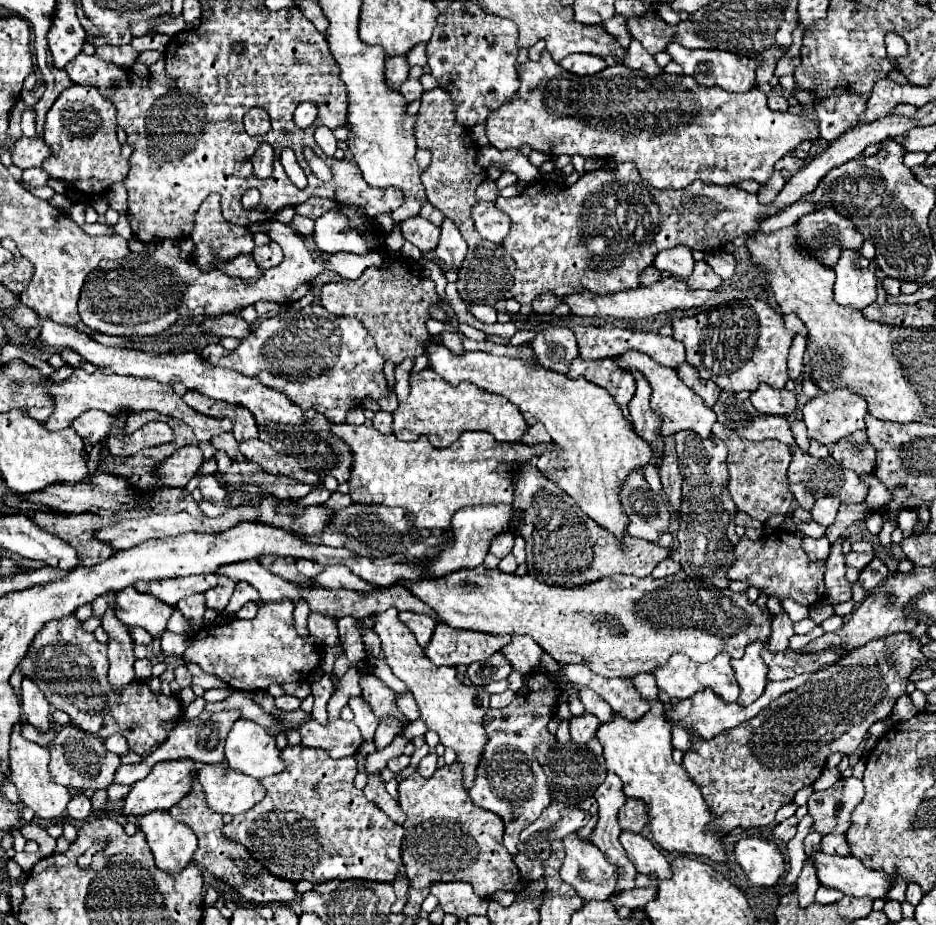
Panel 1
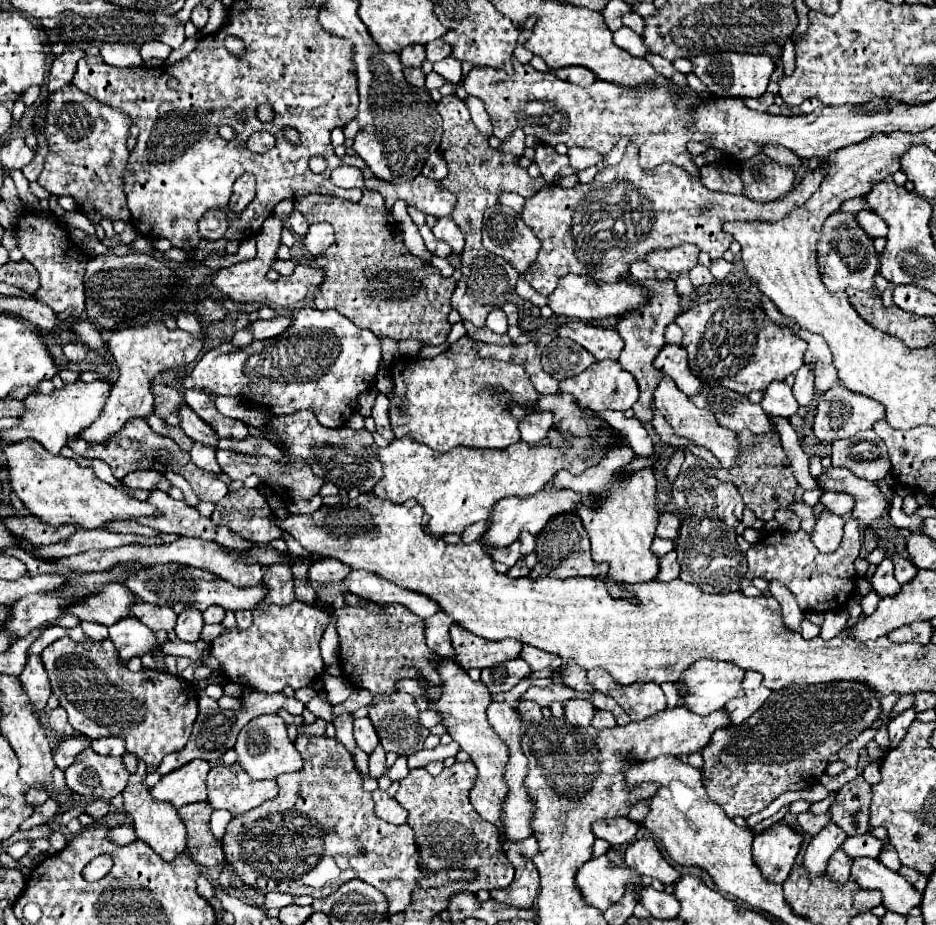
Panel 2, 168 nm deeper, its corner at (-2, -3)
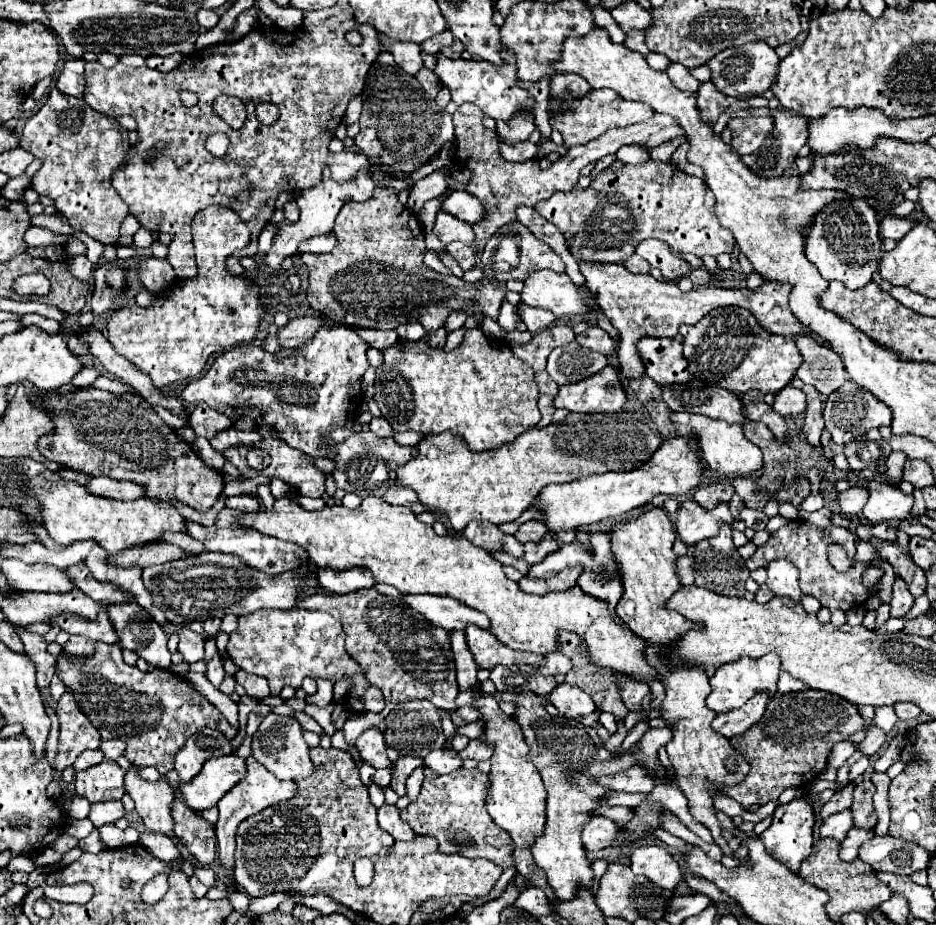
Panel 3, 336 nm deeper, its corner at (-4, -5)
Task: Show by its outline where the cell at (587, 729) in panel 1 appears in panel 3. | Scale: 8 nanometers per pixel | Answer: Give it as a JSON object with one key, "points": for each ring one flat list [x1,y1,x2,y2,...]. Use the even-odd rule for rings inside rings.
{"points":[[567,683,563,685,557,685,549,695,547,699,559,709,559,713,563,713,567,719,579,719,579,717,587,717,589,713,595,711,595,703,593,699,581,691,581,689,575,689]]}

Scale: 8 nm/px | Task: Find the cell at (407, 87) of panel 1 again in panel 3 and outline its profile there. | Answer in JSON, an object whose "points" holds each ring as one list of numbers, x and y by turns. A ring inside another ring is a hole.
{"points":[[383,37,383,43,387,43,387,47,391,47,391,53,397,61,397,65,409,73,409,75,417,75,419,69,423,67,423,59,421,59,421,47,417,43,395,43,387,37]]}

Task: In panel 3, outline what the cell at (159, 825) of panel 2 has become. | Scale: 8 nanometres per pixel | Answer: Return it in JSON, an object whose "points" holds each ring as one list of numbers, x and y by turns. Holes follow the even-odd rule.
{"points":[[131,769,125,775,125,789,135,801,135,811,141,815,143,825,147,831,171,835,173,831,173,817,171,817,171,803,175,801,175,793,169,783,165,781,145,781]]}

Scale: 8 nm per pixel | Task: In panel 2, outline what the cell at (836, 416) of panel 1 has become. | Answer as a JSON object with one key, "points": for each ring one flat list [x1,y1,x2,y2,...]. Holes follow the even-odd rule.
{"points":[[835,385,833,389,825,391,817,401,817,415,815,415,815,437,819,441,835,441,835,439,849,439,859,431,867,431,875,425,875,421,885,419,885,407,871,397,851,393,843,385]]}

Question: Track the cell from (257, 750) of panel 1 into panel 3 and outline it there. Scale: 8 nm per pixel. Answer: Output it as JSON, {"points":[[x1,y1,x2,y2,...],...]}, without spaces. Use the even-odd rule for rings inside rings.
{"points":[[269,713,259,729,253,735,251,741,251,749,253,749,253,757,265,765,275,777,279,779,297,779,297,777,307,777,313,771,313,763,309,759,309,745,303,741,303,729,297,723,295,717,285,717,285,715,275,715]]}

